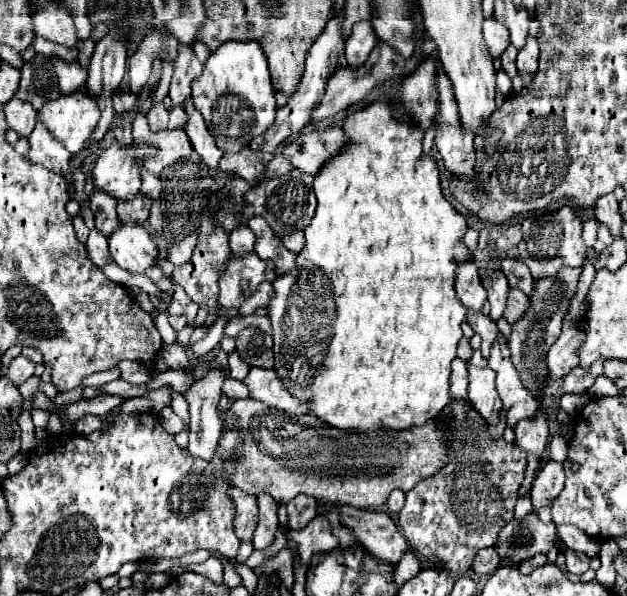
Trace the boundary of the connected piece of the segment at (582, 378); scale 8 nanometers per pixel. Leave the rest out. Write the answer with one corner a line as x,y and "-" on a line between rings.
598,359
588,371
582,369
582,367
572,369
562,381
564,393
576,393
576,395
578,393
586,393
594,385
596,377
602,375
602,363
604,363
604,359

